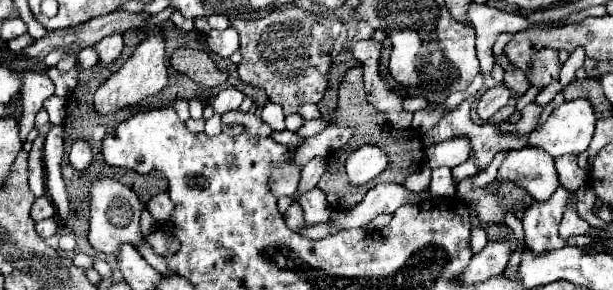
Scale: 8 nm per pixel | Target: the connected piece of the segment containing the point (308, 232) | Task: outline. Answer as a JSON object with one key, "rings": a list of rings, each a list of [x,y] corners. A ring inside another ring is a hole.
{"rings":[[[328,221],[319,225],[308,226],[308,229],[302,229],[302,235],[308,237],[308,239],[321,239],[330,233],[331,230]]]}

